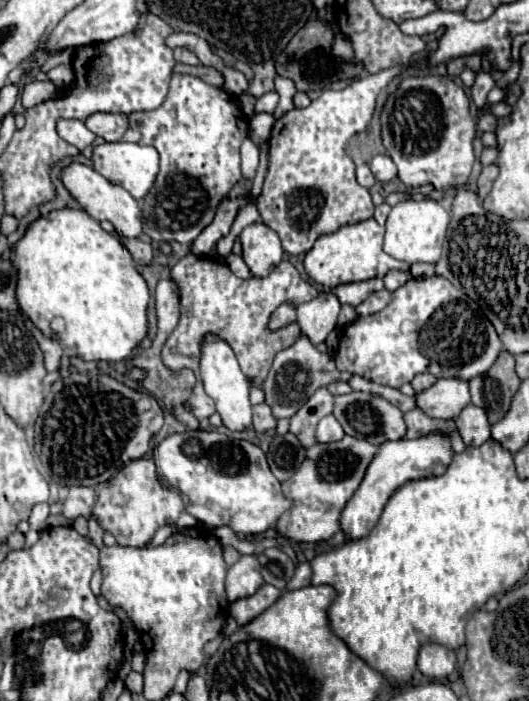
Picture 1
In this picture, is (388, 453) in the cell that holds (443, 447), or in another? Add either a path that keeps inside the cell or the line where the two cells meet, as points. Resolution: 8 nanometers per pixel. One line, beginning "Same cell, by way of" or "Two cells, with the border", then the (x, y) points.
Same cell, by way of (416, 453)

